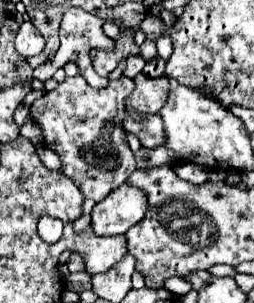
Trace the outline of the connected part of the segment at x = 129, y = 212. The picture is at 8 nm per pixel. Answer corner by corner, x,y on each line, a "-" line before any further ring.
125,183
93,207
91,227
97,235
121,235
145,217
145,209
145,193

